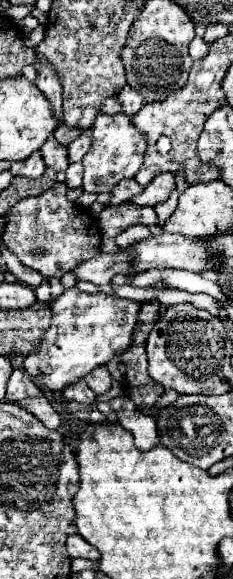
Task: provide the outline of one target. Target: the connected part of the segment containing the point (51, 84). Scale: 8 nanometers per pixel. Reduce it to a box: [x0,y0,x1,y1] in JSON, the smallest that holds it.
[34,61,62,123]

